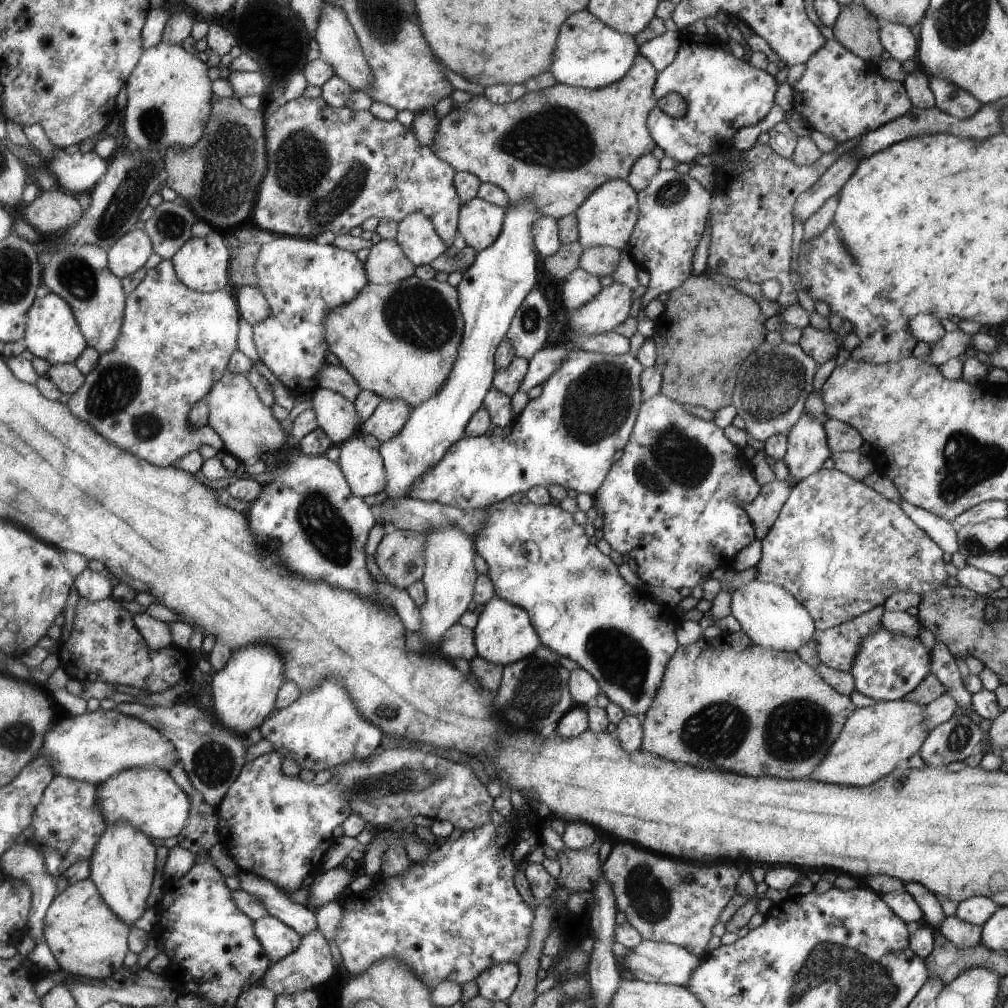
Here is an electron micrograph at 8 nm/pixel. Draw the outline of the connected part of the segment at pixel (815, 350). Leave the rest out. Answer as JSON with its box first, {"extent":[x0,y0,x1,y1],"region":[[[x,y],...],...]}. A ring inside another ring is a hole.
{"extent":[797,324,844,366],"region":[[[808,324],[806,328],[802,328],[802,336],[800,336],[800,341],[797,344],[820,366],[839,354],[840,347],[844,346],[844,337],[832,330],[817,330]]]}

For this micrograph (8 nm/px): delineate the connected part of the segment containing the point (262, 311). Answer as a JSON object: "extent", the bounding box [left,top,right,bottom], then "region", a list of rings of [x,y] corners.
{"extent":[233,286,270,327],"region":[[[242,286],[238,290],[233,290],[236,297],[237,308],[240,310],[241,317],[254,327],[258,322],[266,320],[270,313],[270,304],[266,296],[256,286]]]}

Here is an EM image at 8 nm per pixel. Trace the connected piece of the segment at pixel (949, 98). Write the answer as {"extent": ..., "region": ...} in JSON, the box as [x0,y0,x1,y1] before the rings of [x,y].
{"extent":[929,77,984,120],"region":[[[930,77],[929,82],[936,96],[936,107],[958,120],[968,120],[984,107],[971,93],[941,77]]]}

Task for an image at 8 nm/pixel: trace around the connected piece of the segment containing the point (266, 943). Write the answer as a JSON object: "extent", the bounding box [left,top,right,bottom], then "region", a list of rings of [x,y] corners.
{"extent":[255,915,302,962],"region":[[[269,915],[255,922],[255,932],[273,962],[289,956],[302,944],[300,933],[282,920]]]}

